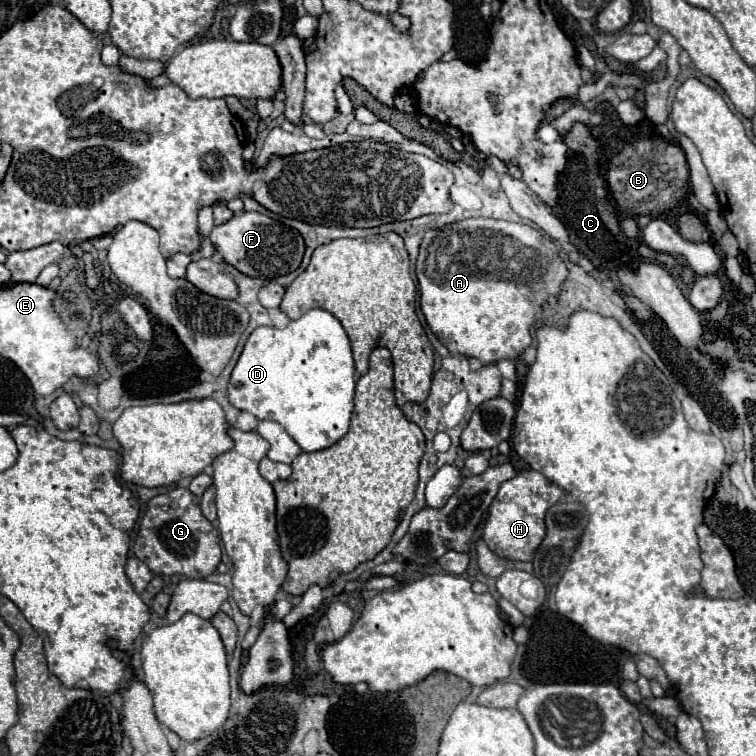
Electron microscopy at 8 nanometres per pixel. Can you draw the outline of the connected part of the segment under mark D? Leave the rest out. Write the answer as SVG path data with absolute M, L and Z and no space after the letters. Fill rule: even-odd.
M311 309L285 329L257 327L241 351L227 393L237 409L281 423L303 451L331 447L349 431L355 395L355 363L343 325L329 311Z

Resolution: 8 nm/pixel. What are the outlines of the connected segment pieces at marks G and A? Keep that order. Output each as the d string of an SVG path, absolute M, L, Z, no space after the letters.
M175 487L173 491L157 495L147 503L133 553L151 569L153 575L205 579L213 575L221 563L221 539L213 523L203 517L199 509L199 497L185 487Z
M463 219L443 229L431 229L425 233L421 251L417 257L417 281L421 291L421 311L437 335L437 339L457 355L475 357L483 365L491 365L503 359L515 361L533 341L531 327L535 328L535 313L547 301L549 295L561 293L565 277L569 273L555 243L541 231L525 225L499 219Z

